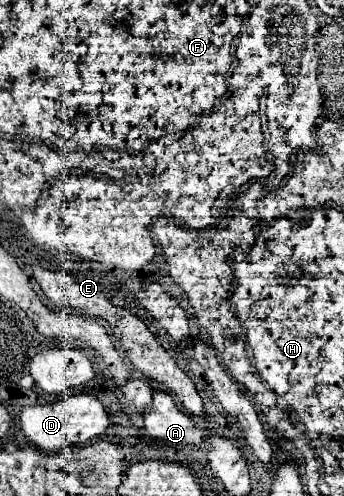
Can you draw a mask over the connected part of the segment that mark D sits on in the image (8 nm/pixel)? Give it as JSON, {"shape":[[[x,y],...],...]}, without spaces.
{"shape":[[[83,393],[67,397],[55,405],[23,407],[19,419],[21,419],[23,435],[29,441],[29,445],[33,445],[41,451],[47,451],[47,453],[59,451],[61,447],[67,447],[67,445],[87,443],[93,437],[101,435],[109,425],[109,417],[107,417],[103,405],[99,403],[99,399],[95,399],[91,395],[83,395]]]}

